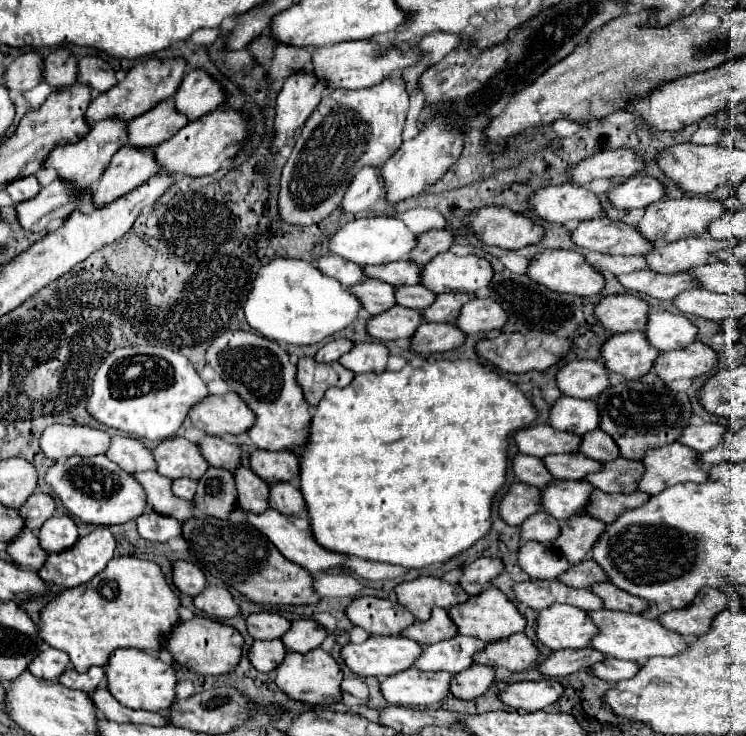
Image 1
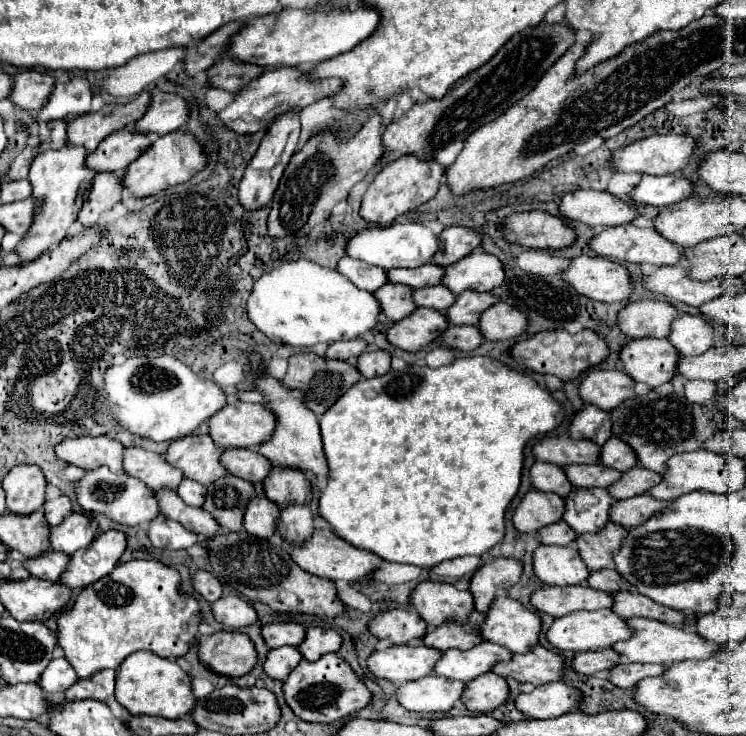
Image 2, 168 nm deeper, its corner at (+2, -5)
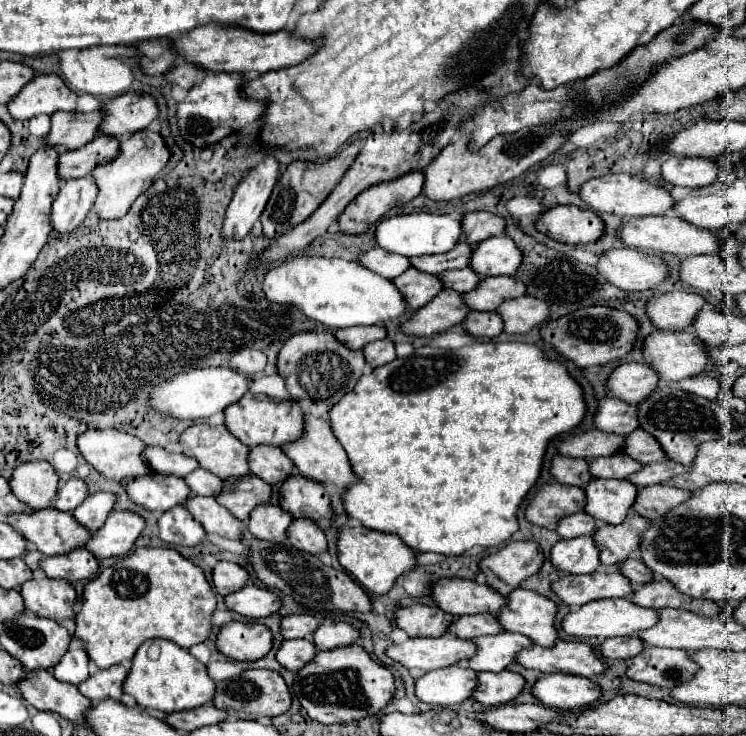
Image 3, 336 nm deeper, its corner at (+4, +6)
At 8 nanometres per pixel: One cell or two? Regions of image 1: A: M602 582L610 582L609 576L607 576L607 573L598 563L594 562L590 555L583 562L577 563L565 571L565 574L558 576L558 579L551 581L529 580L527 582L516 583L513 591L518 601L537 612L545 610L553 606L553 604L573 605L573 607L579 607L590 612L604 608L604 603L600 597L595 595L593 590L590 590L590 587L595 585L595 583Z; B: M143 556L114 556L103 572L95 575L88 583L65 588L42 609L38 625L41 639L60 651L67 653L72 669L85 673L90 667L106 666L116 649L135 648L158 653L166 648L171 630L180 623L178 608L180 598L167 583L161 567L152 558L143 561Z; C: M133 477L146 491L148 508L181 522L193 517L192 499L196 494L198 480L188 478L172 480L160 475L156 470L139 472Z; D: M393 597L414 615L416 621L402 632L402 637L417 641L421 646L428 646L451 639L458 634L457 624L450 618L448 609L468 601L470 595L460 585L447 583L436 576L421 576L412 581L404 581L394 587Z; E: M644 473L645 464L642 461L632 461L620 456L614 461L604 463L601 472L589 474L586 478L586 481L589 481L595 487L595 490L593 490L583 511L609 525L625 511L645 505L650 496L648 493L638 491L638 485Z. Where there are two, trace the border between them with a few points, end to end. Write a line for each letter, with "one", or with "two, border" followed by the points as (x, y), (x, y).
A: two, border (558, 577), (569, 586), (589, 588)
B: one
C: two, border (173, 480), (171, 484), (172, 491), (177, 496), (191, 501)
D: two, border (447, 610), (436, 606), (431, 611), (430, 617), (427, 620), (416, 621)
E: two, border (595, 489), (599, 488), (604, 492), (621, 493), (637, 490)

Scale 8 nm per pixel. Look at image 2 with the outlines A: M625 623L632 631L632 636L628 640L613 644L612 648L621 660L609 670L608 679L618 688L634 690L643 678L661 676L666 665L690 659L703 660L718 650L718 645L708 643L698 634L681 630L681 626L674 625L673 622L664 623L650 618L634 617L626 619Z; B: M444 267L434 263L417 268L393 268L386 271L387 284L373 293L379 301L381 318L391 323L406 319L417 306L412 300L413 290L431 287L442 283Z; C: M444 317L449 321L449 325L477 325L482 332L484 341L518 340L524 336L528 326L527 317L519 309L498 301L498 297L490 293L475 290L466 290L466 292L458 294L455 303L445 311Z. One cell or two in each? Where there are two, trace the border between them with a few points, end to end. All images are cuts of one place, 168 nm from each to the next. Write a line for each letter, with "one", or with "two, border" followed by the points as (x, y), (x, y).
A: two, border (621, 660), (661, 663), (664, 666)
B: two, border (387, 281), (406, 284), (412, 290)
C: two, border (498, 301), (487, 307), (478, 316), (477, 324)

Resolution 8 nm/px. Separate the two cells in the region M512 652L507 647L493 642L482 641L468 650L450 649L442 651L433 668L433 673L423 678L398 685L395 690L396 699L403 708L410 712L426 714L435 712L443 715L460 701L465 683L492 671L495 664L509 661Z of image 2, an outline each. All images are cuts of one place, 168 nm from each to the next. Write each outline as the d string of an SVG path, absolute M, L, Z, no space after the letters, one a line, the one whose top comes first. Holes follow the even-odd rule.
M482 641L468 650L442 651L433 668L436 676L467 683L477 676L492 671L495 664L509 661L512 652L507 647Z
M434 673L423 678L398 685L396 699L410 712L426 714L435 712L443 715L460 701L465 683L451 680Z

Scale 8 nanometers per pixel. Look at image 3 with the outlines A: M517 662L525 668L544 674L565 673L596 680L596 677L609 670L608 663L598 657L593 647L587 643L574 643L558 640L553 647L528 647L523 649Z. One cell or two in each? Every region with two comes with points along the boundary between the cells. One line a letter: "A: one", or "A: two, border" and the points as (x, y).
A: one

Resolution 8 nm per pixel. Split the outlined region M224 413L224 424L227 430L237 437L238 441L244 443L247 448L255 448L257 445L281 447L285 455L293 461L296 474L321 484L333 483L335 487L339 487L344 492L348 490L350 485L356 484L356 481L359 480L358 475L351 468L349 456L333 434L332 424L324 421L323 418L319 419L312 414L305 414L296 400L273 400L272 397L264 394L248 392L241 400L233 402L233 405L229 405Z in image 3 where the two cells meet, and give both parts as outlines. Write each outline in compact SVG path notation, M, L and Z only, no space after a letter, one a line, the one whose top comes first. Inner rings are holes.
M246 393L241 400L233 402L224 411L225 426L238 441L244 443L247 448L255 448L257 445L270 445L282 447L291 444L303 437L305 432L305 413L296 400L273 400L264 394Z
M305 414L304 426L303 437L300 437L298 441L281 447L285 455L293 461L295 473L321 484L333 483L335 487L339 487L339 489L346 492L348 487L356 484L359 478L351 468L349 456L345 449L343 449L337 437L333 434L332 424L324 421L323 418L319 419L312 414Z

